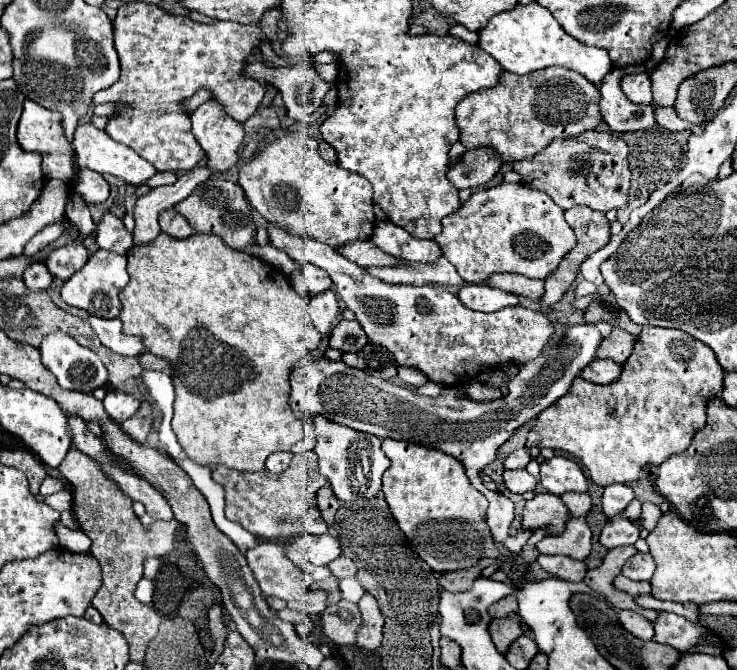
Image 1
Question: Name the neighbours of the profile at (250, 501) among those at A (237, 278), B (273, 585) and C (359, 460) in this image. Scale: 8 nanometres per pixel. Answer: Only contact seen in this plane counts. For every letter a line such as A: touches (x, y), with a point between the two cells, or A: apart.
A: touches (238, 470)
B: touches (271, 539)
C: touches (318, 469)

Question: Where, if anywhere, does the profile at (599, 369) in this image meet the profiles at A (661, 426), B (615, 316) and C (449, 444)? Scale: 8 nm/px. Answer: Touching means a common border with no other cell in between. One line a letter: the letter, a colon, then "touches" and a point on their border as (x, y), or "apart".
A: touches (600, 384)
B: apart
C: touches (586, 366)

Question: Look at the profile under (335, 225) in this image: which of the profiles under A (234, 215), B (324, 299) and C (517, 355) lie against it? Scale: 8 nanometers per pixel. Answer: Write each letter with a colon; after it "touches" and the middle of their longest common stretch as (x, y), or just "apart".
A: touches (245, 196)
B: apart
C: touches (301, 235)

